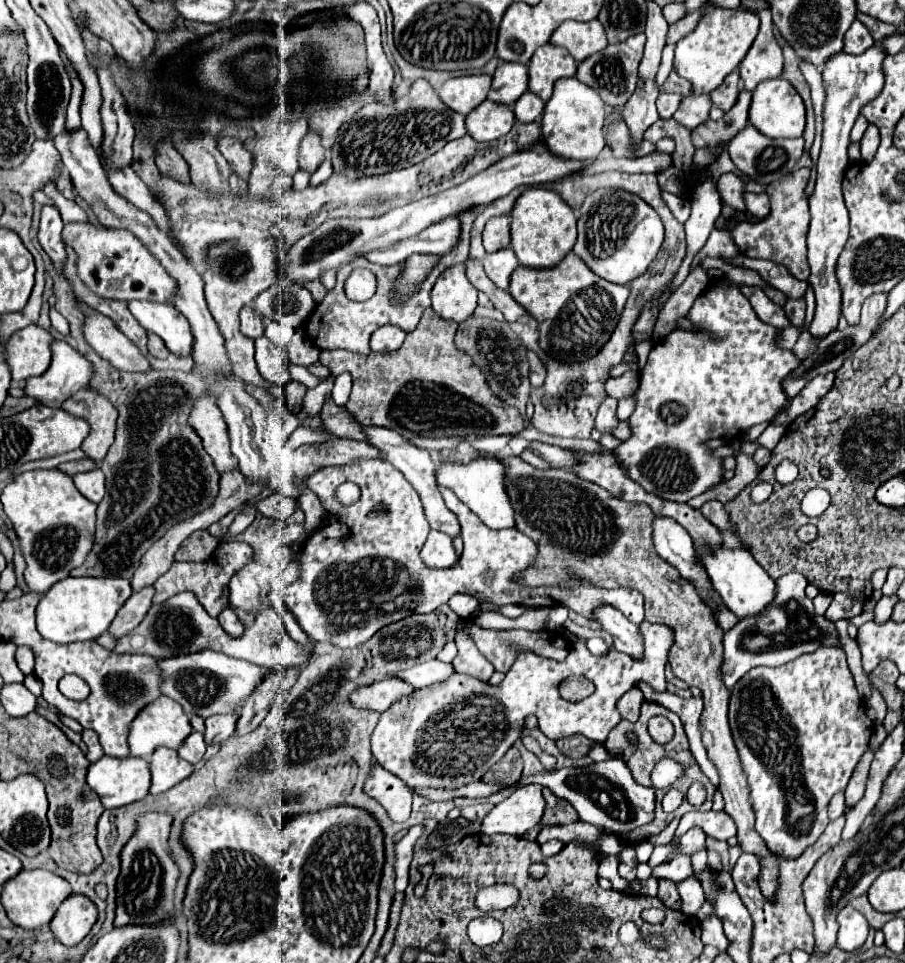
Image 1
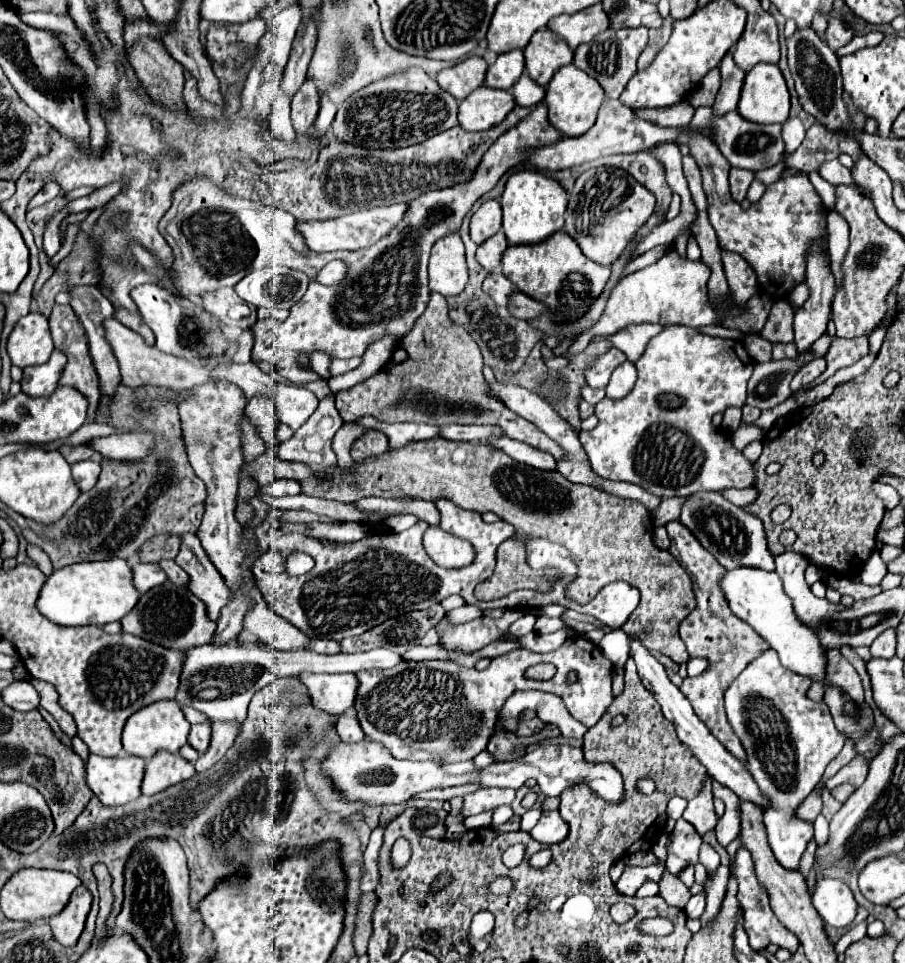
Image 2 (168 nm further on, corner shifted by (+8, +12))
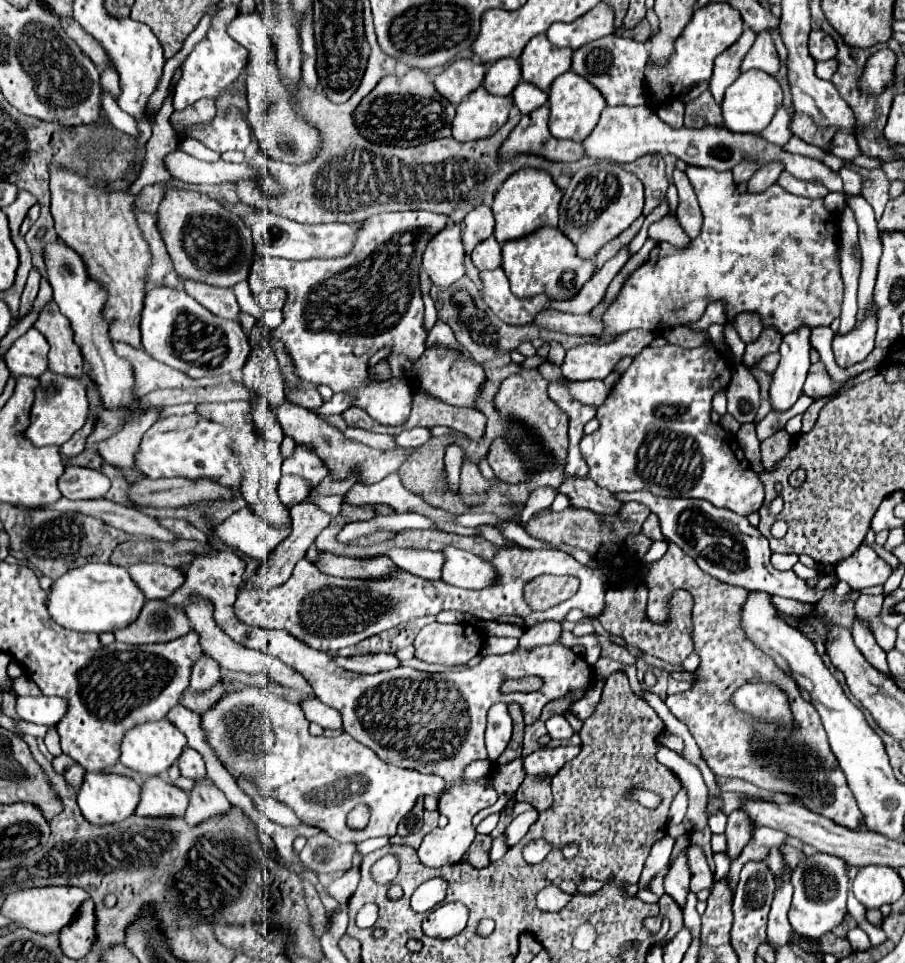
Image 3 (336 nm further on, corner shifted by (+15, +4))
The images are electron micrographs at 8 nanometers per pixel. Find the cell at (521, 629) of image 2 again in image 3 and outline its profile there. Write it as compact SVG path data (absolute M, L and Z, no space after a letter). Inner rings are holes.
M490 637L484 641L484 649L480 651L480 655L496 655L496 653L508 653L518 645L518 639L506 639L506 637Z

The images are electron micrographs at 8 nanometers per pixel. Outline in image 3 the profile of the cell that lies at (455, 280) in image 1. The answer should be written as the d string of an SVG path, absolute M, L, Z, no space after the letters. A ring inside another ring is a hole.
M452 223L446 225L440 233L436 233L428 243L422 257L422 265L432 283L448 287L466 273L464 267L466 251L460 235L462 235L460 223Z

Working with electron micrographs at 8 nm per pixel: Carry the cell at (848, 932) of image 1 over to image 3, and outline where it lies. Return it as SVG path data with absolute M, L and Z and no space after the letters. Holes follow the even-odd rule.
M816 853L812 857L802 857L798 867L792 871L792 907L788 911L788 921L792 929L810 939L818 939L820 935L832 931L846 915L846 899L850 889L850 877L846 861L840 861L840 857L832 857L828 853Z

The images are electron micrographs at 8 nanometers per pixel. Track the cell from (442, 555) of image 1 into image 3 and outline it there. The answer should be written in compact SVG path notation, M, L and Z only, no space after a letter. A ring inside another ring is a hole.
M452 545L444 549L444 555L446 563L442 569L442 581L462 589L484 589L498 583L498 571L490 565L490 561Z

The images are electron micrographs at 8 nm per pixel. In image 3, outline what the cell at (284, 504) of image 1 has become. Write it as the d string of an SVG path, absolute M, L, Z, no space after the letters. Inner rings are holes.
M284 475L280 481L282 481L280 483L280 499L284 499L286 503L300 503L308 497L308 481L304 481L302 477ZM296 493L298 493L298 497L296 497Z

